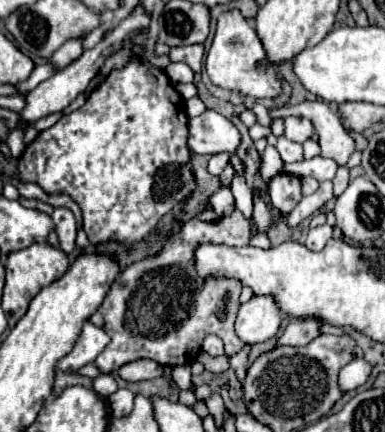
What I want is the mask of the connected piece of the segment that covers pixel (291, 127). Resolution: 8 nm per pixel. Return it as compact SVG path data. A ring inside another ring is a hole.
M286 117L286 131L284 131L284 135L288 139L304 143L306 139L312 137L312 133L314 133L314 125L310 123L310 119L304 119L304 117Z

